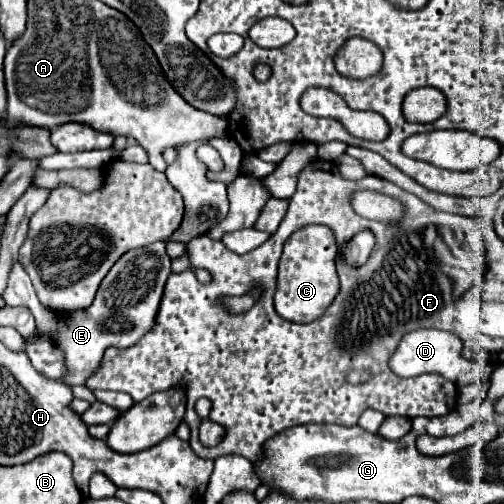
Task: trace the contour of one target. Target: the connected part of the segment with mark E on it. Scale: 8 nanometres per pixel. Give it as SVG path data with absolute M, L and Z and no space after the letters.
M161 240L155 244L149 244L145 248L133 248L131 252L125 252L109 270L109 274L103 278L97 296L93 304L83 312L73 314L53 314L41 306L37 300L37 294L33 290L33 284L29 280L29 274L19 266L13 264L7 280L7 288L3 292L3 300L9 306L27 306L37 326L65 352L65 362L69 368L69 374L63 378L65 384L85 384L93 372L99 370L103 354L107 348L129 348L145 336L155 324L155 316L159 312L159 302L163 296L163 286L167 282L167 276L171 274L171 258L165 252L169 240Z

